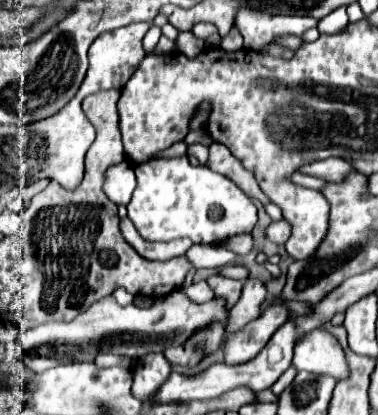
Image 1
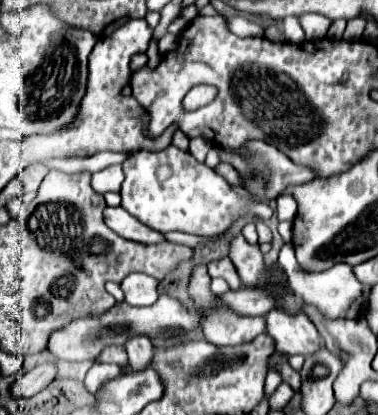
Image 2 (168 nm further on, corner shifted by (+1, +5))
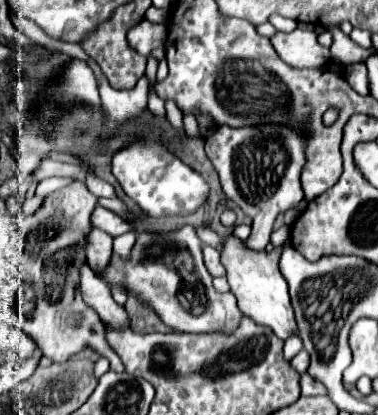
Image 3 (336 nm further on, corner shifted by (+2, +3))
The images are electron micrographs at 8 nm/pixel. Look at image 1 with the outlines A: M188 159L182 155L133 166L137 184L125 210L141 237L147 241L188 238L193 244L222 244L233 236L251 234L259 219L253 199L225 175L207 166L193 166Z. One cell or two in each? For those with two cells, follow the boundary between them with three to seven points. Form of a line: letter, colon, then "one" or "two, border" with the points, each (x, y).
A: one

